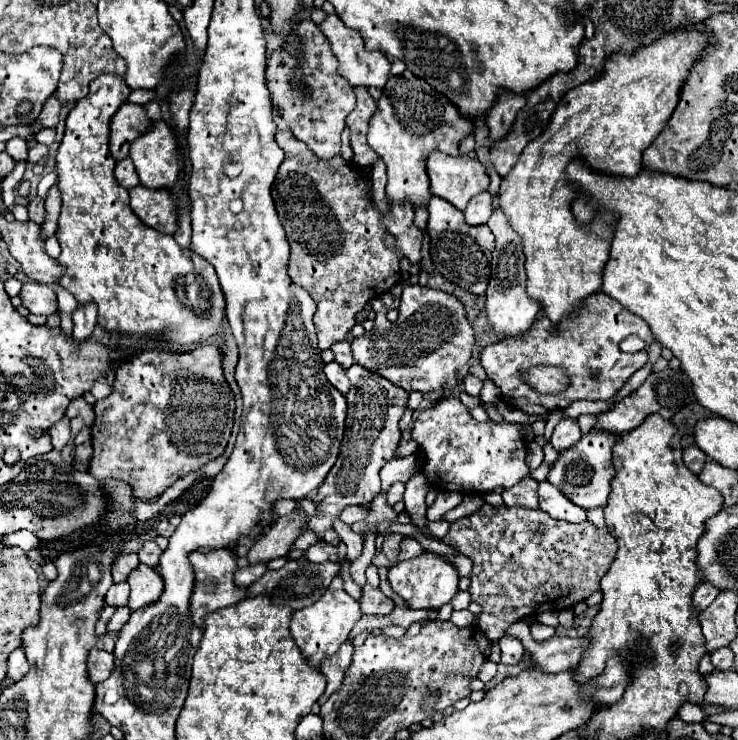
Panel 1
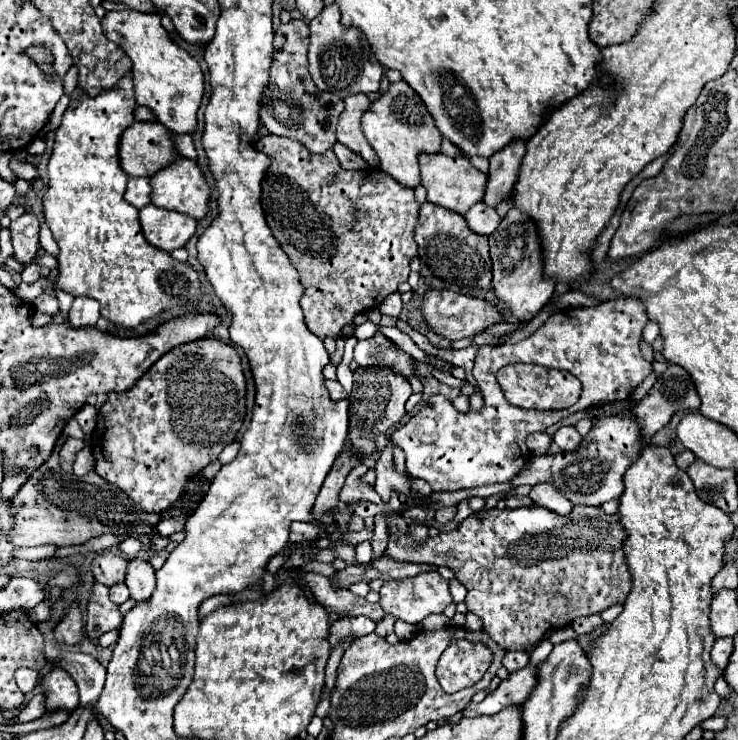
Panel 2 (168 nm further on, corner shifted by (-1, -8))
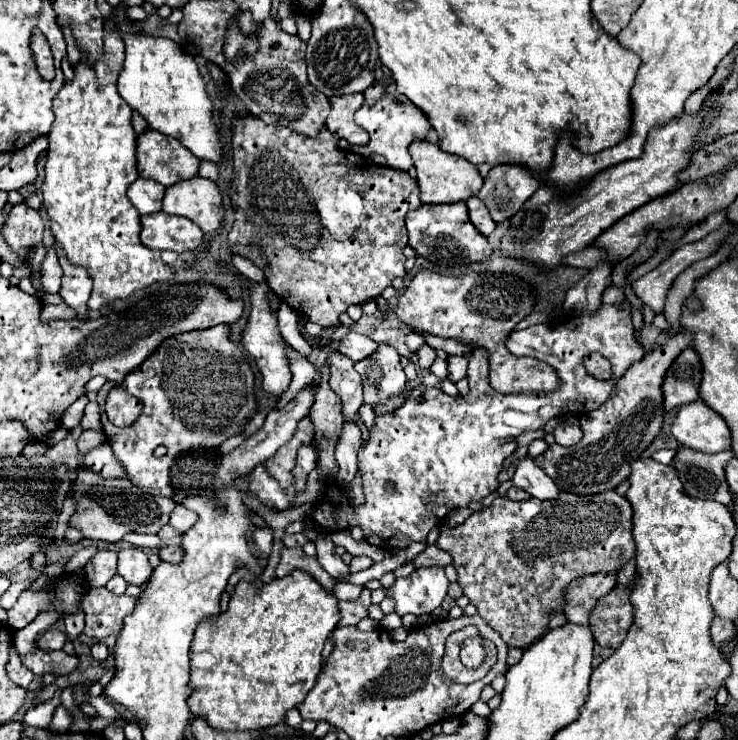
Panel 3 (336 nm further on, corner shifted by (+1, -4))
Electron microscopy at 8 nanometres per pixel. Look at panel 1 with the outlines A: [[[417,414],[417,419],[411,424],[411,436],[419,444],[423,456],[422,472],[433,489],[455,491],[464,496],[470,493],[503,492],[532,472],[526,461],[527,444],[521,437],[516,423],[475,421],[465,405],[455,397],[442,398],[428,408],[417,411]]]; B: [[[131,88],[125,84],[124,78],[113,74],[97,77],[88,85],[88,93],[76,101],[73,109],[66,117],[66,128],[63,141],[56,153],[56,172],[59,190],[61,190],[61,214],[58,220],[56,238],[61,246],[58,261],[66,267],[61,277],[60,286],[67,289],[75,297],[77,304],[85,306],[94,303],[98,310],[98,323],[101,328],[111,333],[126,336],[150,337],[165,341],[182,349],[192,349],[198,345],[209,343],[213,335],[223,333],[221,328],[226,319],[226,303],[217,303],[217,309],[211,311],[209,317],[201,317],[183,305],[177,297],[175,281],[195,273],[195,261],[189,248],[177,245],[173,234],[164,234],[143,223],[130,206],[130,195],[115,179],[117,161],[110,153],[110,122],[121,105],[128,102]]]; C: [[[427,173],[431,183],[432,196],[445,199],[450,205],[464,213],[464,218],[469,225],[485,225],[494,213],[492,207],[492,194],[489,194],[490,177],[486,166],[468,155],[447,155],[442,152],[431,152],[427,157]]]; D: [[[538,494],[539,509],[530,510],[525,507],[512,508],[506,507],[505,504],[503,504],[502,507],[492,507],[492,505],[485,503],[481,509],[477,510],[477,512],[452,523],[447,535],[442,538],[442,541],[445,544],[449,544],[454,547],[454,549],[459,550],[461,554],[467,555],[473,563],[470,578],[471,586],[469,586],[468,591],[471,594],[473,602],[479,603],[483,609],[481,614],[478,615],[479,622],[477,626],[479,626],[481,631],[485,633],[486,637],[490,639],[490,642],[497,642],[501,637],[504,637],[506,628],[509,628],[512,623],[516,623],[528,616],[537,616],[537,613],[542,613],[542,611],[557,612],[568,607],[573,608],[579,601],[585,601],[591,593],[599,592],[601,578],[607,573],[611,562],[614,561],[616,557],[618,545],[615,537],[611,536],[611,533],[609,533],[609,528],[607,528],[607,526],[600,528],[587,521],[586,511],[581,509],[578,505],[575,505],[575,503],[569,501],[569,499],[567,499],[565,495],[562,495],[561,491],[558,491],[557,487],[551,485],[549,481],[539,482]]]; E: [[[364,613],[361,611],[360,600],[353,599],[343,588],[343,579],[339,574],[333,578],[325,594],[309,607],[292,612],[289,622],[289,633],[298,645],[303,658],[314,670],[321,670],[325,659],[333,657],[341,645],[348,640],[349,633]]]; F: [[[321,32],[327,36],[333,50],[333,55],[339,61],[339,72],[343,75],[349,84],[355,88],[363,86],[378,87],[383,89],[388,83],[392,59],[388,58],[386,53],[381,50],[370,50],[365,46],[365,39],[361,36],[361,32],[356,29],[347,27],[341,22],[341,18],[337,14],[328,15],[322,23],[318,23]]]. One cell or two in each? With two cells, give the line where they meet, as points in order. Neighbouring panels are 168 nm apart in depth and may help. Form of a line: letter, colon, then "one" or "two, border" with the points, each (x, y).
A: one
B: one
C: two, border (487, 191), (484, 190), (473, 196), (462, 211)
D: two, border (539, 508), (551, 517), (561, 521), (586, 522)
E: one
F: one

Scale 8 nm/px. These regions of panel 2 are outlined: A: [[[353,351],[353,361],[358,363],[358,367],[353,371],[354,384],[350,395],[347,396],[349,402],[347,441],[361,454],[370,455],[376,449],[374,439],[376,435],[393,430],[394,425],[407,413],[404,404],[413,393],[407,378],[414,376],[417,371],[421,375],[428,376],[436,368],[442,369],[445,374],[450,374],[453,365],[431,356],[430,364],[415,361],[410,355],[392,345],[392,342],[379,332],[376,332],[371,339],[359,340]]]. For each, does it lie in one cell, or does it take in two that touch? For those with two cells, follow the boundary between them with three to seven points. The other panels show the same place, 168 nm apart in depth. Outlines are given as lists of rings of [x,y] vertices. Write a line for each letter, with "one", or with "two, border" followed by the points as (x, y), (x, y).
A: two, border (358, 366), (385, 365), (394, 367), (407, 377)

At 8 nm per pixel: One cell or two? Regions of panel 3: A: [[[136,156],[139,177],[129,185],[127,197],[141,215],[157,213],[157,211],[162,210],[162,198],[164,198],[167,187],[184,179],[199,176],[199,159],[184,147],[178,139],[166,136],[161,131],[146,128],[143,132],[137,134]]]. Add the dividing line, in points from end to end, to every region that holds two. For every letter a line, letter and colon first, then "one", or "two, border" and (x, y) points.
A: two, border (139, 177), (142, 176), (156, 180), (166, 188)

